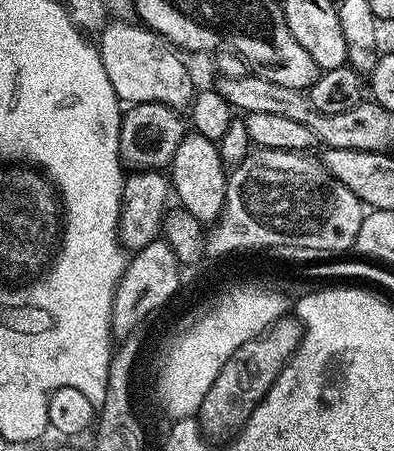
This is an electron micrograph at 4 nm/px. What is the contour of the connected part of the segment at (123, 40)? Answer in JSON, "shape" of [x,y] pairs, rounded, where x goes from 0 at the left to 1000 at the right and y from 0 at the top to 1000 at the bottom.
{"shape":[[[327,49],[277,51],[259,64],[246,93],[251,124],[261,131],[266,164],[287,182],[287,200],[305,224],[335,222],[343,231],[426,231],[434,244],[464,244],[487,228],[500,186],[485,177],[477,144],[454,135],[457,120],[437,111],[401,73],[381,60],[340,62]]]}

